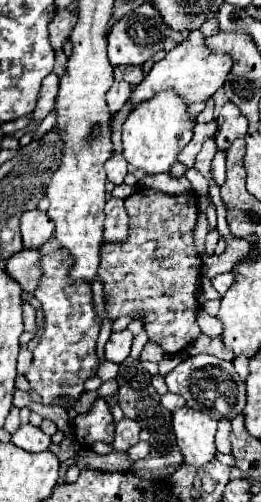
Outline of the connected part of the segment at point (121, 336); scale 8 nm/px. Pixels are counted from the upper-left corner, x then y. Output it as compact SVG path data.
M122 330L122 332L112 332L112 336L108 338L106 342L106 348L104 348L104 354L106 354L106 360L110 362L124 362L130 354L130 346L132 346L132 334L128 330Z

